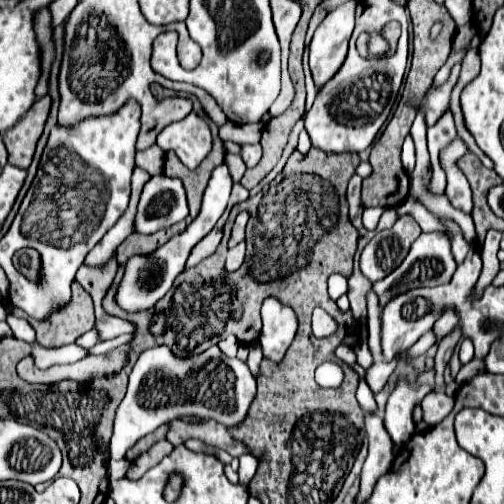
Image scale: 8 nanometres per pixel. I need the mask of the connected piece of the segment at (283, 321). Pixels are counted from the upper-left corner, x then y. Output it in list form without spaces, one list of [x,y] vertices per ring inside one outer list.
[[[269,297],[263,301],[263,331],[259,343],[263,347],[263,357],[281,363],[287,347],[293,343],[297,333],[297,315],[291,307],[279,303],[277,299]]]

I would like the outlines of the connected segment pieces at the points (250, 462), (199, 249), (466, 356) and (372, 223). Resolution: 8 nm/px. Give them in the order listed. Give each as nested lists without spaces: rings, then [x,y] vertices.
[[[241,455],[239,463],[241,463],[239,465],[239,483],[245,485],[245,487],[249,487],[251,479],[253,479],[257,467],[259,467],[259,461],[253,455]]]
[[[213,229],[205,239],[201,239],[193,247],[193,251],[191,251],[191,255],[187,259],[186,268],[194,267],[199,261],[203,261],[209,255],[213,255],[215,249],[217,249],[217,245],[219,245],[219,237],[221,237],[221,229]]]
[[[463,337],[463,341],[461,341],[461,347],[459,347],[459,359],[461,359],[463,365],[469,363],[469,361],[473,359],[473,343],[471,343],[471,339],[467,339],[467,337]]]
[[[381,207],[365,209],[365,213],[363,213],[363,225],[365,225],[367,229],[375,229],[375,227],[377,227],[377,223],[379,223],[381,213],[383,213],[383,209],[381,209]]]

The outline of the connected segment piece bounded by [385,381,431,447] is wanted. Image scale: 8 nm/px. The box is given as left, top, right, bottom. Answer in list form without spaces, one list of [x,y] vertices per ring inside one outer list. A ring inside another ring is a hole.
[[[399,381],[395,391],[391,393],[385,409],[385,427],[397,447],[403,445],[417,429],[413,421],[413,411],[429,391],[431,391],[429,385],[411,387],[405,381]]]

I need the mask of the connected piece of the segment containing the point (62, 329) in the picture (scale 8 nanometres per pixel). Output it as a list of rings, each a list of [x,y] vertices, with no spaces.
[[[75,281],[71,303],[67,303],[67,307],[61,307],[45,321],[37,321],[31,317],[27,317],[27,321],[37,331],[35,341],[41,347],[53,349],[75,343],[85,331],[91,329],[91,309],[93,309],[91,295],[85,293],[81,285]]]

